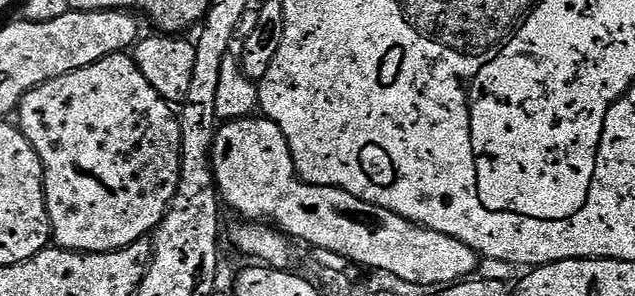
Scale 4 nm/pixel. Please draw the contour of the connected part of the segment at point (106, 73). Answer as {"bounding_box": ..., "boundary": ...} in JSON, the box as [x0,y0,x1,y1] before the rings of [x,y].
{"bounding_box":[18,52,180,253],"boundary":[[[127,52],[115,53],[106,59],[98,59],[98,63],[90,63],[90,67],[82,67],[78,71],[70,71],[61,77],[50,79],[29,93],[24,94],[18,106],[18,128],[24,138],[34,147],[34,151],[44,164],[44,198],[46,211],[52,228],[51,240],[61,249],[72,253],[112,253],[116,249],[125,249],[136,241],[145,240],[160,224],[164,214],[168,212],[176,188],[180,182],[180,123],[173,106],[146,83],[146,75],[136,66],[135,60]]]}

